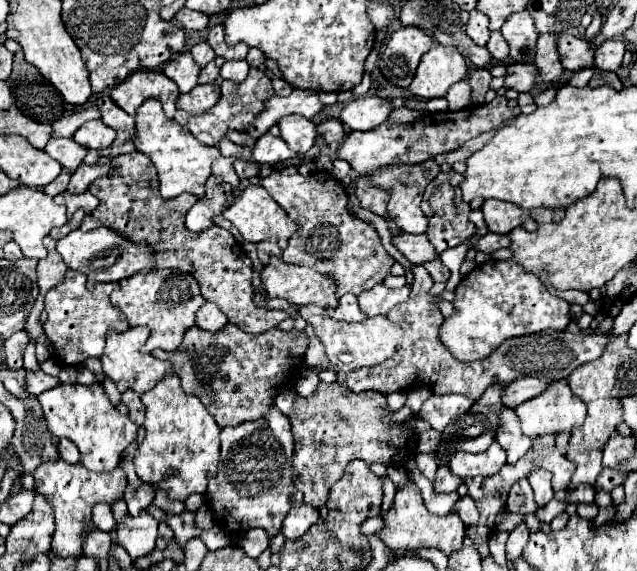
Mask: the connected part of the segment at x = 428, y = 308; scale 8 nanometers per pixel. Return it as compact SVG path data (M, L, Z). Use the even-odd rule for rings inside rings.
M413 265L415 283L411 285L409 301L395 305L387 317L395 325L403 329L403 341L397 345L397 353L389 357L389 361L383 361L381 365L359 369L359 371L339 371L337 383L361 393L361 391L379 391L379 393L395 393L395 391L407 391L417 385L421 385L425 379L431 381L431 391L435 395L445 393L459 393L469 397L471 401L477 401L487 387L491 385L507 385L515 381L517 377L529 375L529 377L549 377L549 379L565 379L573 369L587 361L595 361L605 351L609 333L567 333L567 331L541 331L535 335L523 335L507 339L501 347L497 347L489 357L473 363L463 363L453 359L453 355L443 347L439 341L439 327L443 321L443 315L439 307L435 305L435 297L431 295L433 279L423 269L423 265Z

